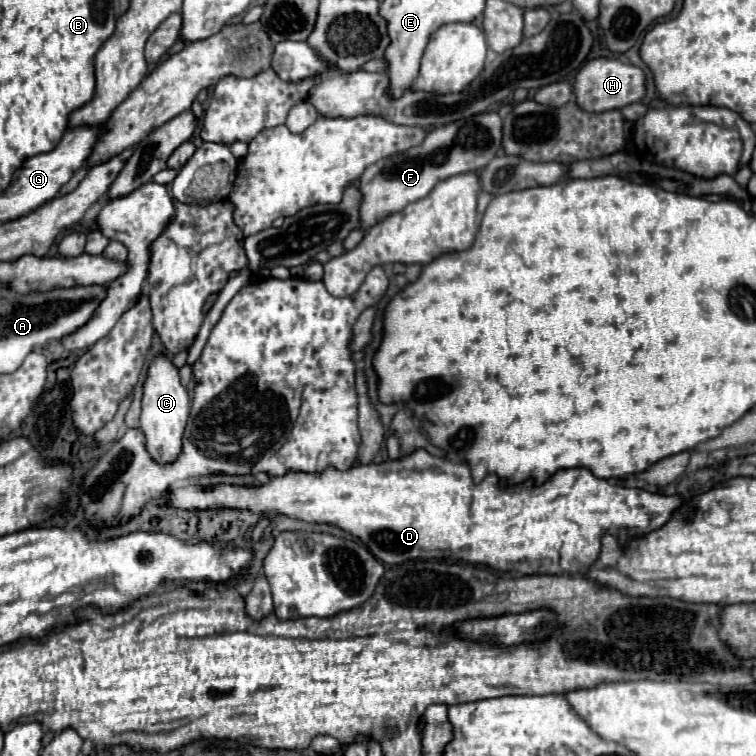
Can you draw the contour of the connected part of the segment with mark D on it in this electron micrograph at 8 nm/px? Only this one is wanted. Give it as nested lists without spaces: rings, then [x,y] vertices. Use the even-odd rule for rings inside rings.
[[[416,450],[400,460],[382,464],[354,466],[346,472],[326,468],[322,474],[286,474],[282,478],[268,478],[264,486],[244,488],[220,484],[212,488],[184,486],[170,494],[174,506],[196,508],[242,508],[252,512],[280,512],[306,522],[328,522],[352,536],[360,538],[366,548],[386,564],[402,564],[406,560],[454,558],[472,564],[484,564],[494,570],[516,570],[524,576],[532,574],[584,574],[600,556],[600,538],[612,534],[620,546],[632,538],[646,536],[662,528],[686,500],[680,496],[652,494],[640,488],[624,488],[596,478],[588,468],[558,470],[544,484],[536,486],[526,480],[512,486],[500,486],[500,478],[490,474],[480,484],[474,484],[466,462],[452,462],[448,458],[430,456],[426,450]]]

